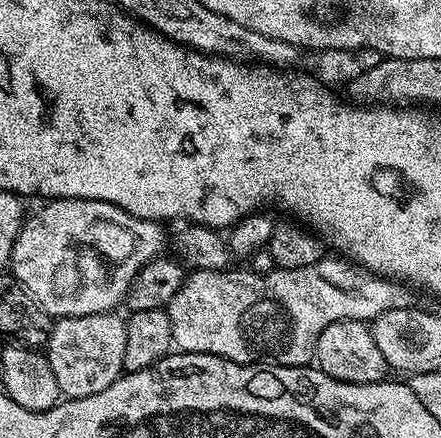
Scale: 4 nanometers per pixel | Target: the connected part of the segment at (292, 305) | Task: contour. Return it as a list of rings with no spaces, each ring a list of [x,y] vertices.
[[[323,258],[300,270],[275,268],[273,272],[203,272],[194,270],[183,279],[168,305],[174,348],[183,352],[207,352],[241,364],[306,366],[315,359],[320,334],[337,320],[374,320],[384,310],[411,307],[411,289],[405,283],[379,276],[345,258]]]

